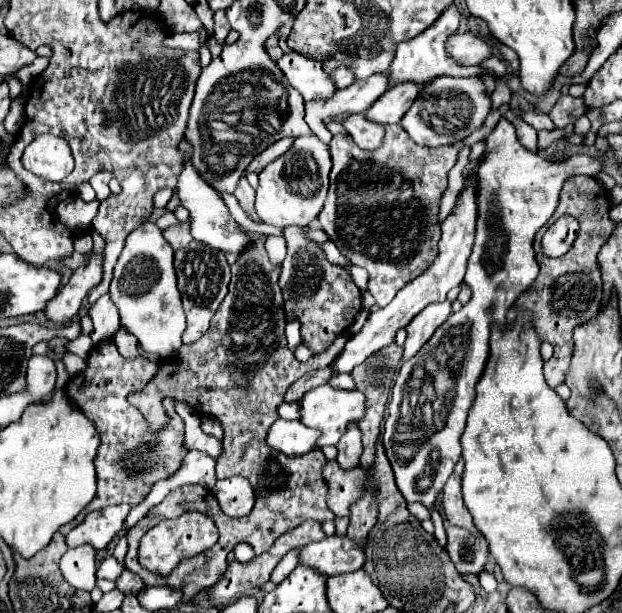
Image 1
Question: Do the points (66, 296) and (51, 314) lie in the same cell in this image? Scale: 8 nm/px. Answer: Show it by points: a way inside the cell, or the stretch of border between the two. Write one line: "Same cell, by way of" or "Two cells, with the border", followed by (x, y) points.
Same cell, by way of (60, 305)

